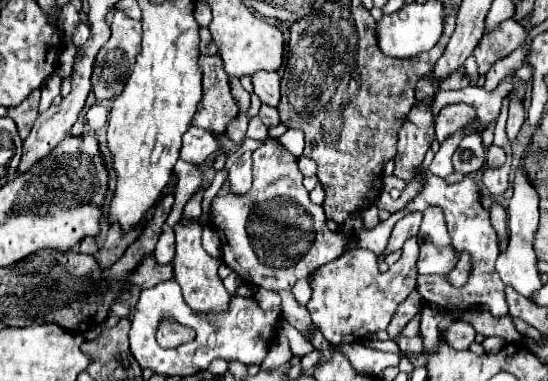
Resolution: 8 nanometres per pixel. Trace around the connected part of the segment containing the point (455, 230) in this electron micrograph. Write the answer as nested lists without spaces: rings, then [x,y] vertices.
[[[418,171],[416,177],[422,177],[422,191],[414,197],[404,209],[400,209],[396,213],[390,215],[386,221],[378,223],[374,229],[364,229],[358,237],[354,237],[354,241],[348,245],[348,251],[354,251],[354,249],[370,249],[372,253],[380,255],[386,245],[388,245],[388,239],[390,239],[390,233],[392,233],[392,227],[398,220],[404,217],[407,213],[413,211],[423,212],[428,207],[440,207],[442,213],[446,215],[446,225],[448,225],[448,233],[452,235],[452,247],[456,251],[456,255],[462,255],[464,251],[470,253],[470,261],[472,261],[472,269],[470,269],[470,279],[466,285],[462,287],[454,287],[446,281],[446,275],[422,275],[418,277],[418,285],[416,285],[416,291],[424,297],[426,303],[430,303],[430,289],[444,289],[442,293],[442,301],[440,305],[456,305],[460,309],[468,309],[472,305],[478,305],[478,307],[486,307],[492,315],[496,317],[502,317],[508,313],[508,305],[506,305],[506,299],[504,299],[504,283],[502,279],[498,277],[496,269],[494,269],[494,261],[498,257],[498,237],[496,237],[496,231],[490,223],[490,213],[480,205],[480,199],[478,199],[478,185],[470,179],[470,177],[464,177],[462,181],[458,183],[452,183],[452,185],[446,185],[444,179],[440,177],[434,177],[432,173],[428,171]]]

